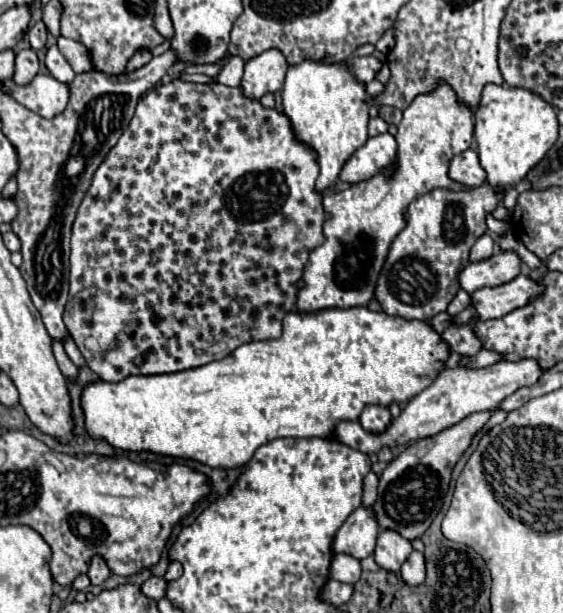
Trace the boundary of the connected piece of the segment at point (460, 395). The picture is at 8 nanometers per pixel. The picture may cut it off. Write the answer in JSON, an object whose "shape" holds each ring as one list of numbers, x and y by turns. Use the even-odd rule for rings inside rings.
{"shape":[[525,358,525,360,517,360,517,362,499,360,493,366,477,368,477,370,471,370,471,368,445,370,437,376,437,380,429,388,425,388,413,400,407,402,405,410,399,414,397,420,391,422,391,426,383,434,365,432,359,422,341,422,341,424,337,424,333,436,341,444,347,444,349,448,355,448,365,454,379,452,381,446,393,446,393,444,405,444,409,440,429,438,429,436,443,432,445,428,459,424,461,420,465,420,467,416,471,416,475,412,495,410,501,404,501,400,511,396,521,386,537,384,537,380,543,374,545,374,545,370,533,358]]}

